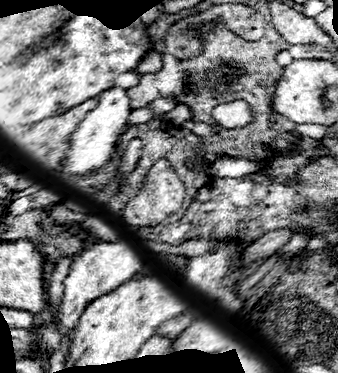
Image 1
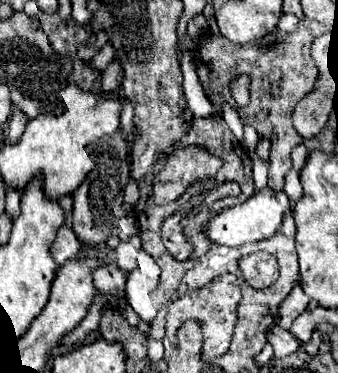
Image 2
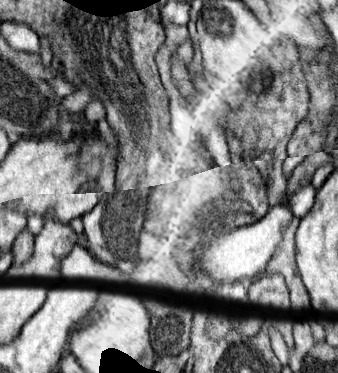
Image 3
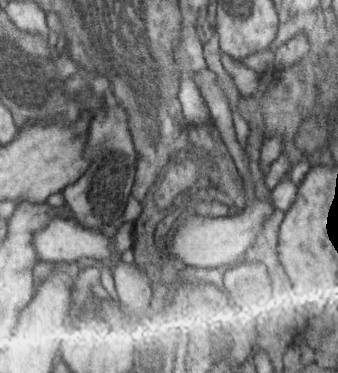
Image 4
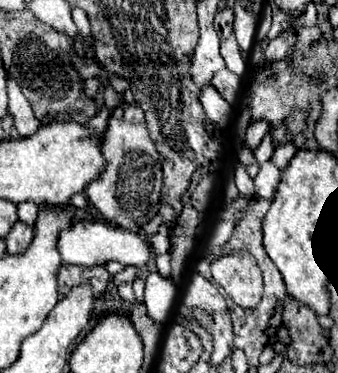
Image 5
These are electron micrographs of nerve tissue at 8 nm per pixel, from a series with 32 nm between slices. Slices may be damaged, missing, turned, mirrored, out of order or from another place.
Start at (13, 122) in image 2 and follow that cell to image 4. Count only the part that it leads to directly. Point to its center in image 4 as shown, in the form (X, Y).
(2, 120)

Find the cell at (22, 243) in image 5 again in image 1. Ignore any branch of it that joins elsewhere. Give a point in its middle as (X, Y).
(174, 325)

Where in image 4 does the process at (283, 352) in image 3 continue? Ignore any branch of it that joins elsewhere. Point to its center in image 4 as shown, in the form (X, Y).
(266, 371)

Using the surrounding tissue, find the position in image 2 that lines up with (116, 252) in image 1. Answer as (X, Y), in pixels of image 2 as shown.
(86, 281)

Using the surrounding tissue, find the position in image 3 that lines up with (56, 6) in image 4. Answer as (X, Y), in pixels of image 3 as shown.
(48, 28)

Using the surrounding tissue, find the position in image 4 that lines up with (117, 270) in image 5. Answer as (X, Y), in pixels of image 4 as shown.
(86, 265)

